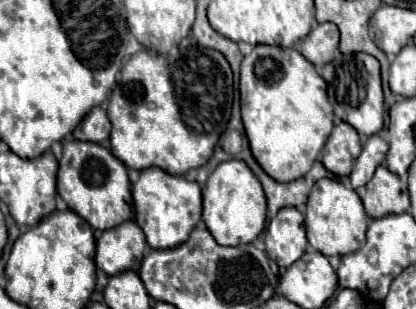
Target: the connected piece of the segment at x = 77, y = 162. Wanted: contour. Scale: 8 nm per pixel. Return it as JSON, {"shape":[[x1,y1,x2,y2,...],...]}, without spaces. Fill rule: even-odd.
{"shape":[[79,140,63,142,63,156,59,160,57,172,57,192,69,210,87,220,93,230,115,228,121,222,133,218,133,198,127,166,123,166,123,162,119,162,107,148,99,144]]}

